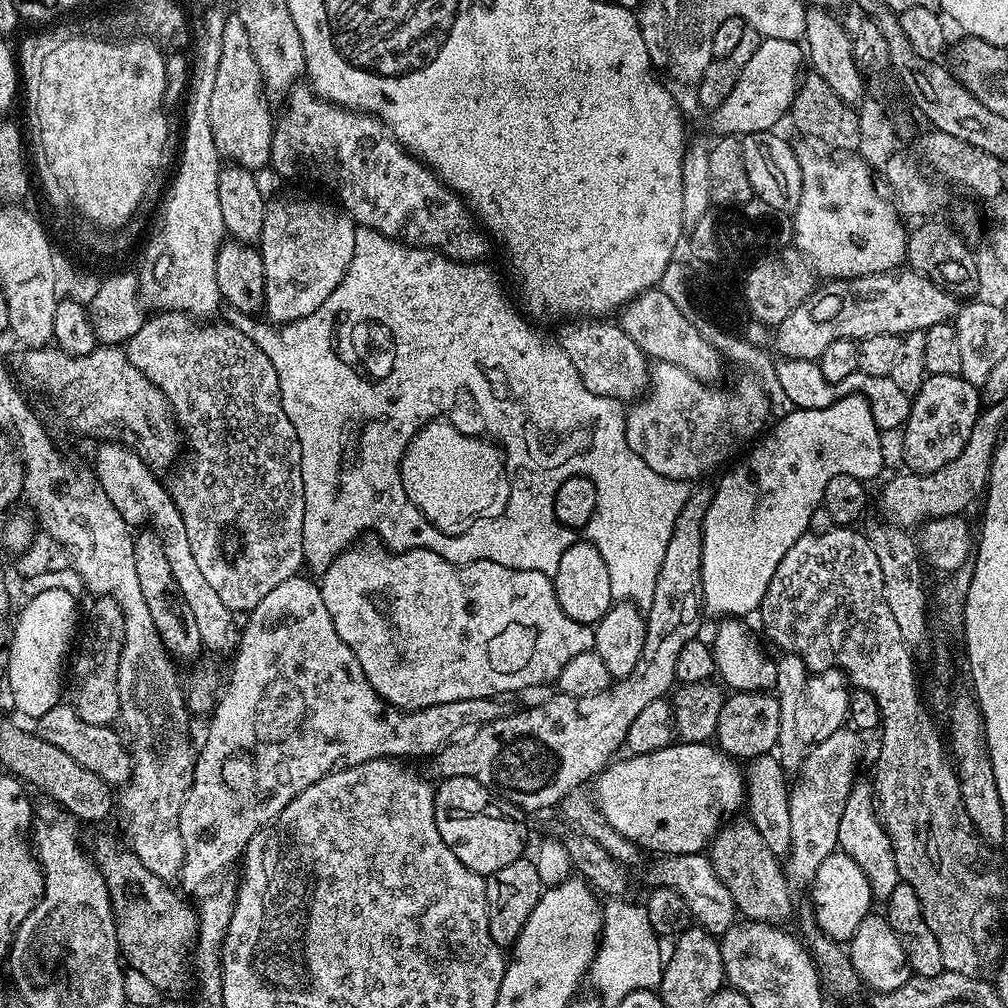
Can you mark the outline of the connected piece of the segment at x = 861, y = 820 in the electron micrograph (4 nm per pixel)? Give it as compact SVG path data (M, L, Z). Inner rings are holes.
M857 783L853 787L850 798L846 798L846 810L842 810L842 822L838 822L838 848L850 858L866 874L866 882L870 882L873 901L887 902L890 894L894 894L894 886L902 881L898 874L898 862L894 862L894 846L876 817L874 788L871 783Z

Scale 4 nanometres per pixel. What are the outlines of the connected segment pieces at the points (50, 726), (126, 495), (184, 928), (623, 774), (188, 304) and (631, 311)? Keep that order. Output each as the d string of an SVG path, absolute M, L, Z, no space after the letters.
M68 702L55 704L53 708L46 710L46 714L38 717L38 724L38 735L41 738L58 746L58 750L70 754L74 762L82 762L86 770L94 770L94 774L98 774L98 778L102 778L107 784L123 786L132 776L132 754L115 727L84 722Z
M100 442L96 448L96 464L94 463L94 475L96 481L106 490L106 498L114 502L114 510L122 514L122 518L129 526L147 526L152 528L162 538L162 547L166 550L166 559L170 562L170 571L174 573L174 579L178 581L178 586L182 594L186 597L191 612L194 614L194 622L198 625L200 643L205 649L212 652L231 653L238 643L238 624L235 624L234 613L226 608L222 598L210 587L210 582L202 575L202 569L198 566L198 558L194 558L194 546L190 534L186 534L186 522L182 522L182 514L178 514L178 506L174 506L171 491L167 487L160 485L161 477L149 468L141 456L129 448L123 442Z
M98 841L94 859L110 894L112 914L116 917L116 937L127 967L141 972L161 994L180 994L190 984L190 961L200 925L197 909L193 905L191 908L183 900L185 897L172 889L169 881L146 870L146 866L142 866L142 862L123 843Z
M673 742L662 750L654 750L641 756L628 754L625 757L625 760L617 759L609 763L608 767L595 777L594 799L606 822L610 822L614 830L630 838L641 849L649 848L656 852L655 854L670 856L703 853L720 831L722 822L735 817L739 813L736 811L745 807L746 781L741 765L721 752L715 743Z
M208 8L204 12L204 17L200 20L200 29L195 29L194 43L190 48L190 71L188 73L188 86L186 89L186 103L184 108L184 141L180 144L180 165L176 168L176 181L172 184L172 189L168 192L168 201L164 204L164 233L161 234L160 240L164 243L164 249L160 252L160 257L156 260L156 265L152 268L152 276L139 277L138 283L140 285L140 295L145 305L153 304L156 310L163 310L166 312L178 311L188 313L193 318L212 318L216 315L215 312L222 308L222 301L220 298L220 291L218 290L218 274L216 259L218 258L218 250L220 245L226 239L224 231L224 223L222 222L222 205L218 202L218 174L222 167L222 157L220 151L214 146L214 130L210 130L210 97L214 90L214 81L218 75L218 61L222 58L222 29L225 28L228 21L229 13L223 12L220 8Z
M659 286L638 294L618 313L621 330L630 334L630 338L634 338L645 356L662 364L678 366L686 370L686 374L694 374L694 378L704 384L715 385L719 381L716 379L724 372L726 360L718 349L702 336L699 327L694 322L692 325L692 320L693 317L683 313Z

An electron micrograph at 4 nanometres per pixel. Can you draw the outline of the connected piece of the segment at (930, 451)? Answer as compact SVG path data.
M925 375L922 386L912 397L912 409L902 429L907 471L925 476L934 470L942 470L946 462L954 462L954 458L962 454L962 446L966 446L970 430L974 430L974 422L981 411L982 401L977 385L966 382L961 375Z

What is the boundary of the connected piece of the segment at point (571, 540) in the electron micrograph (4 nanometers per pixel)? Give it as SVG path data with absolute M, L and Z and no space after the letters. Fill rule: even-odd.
M357 227L356 237L354 238L354 258L350 258L350 266L346 270L342 282L338 282L338 286L332 291L330 298L326 298L326 302L322 302L322 306L318 306L318 310L314 310L314 314L306 314L306 318L285 324L279 330L272 330L276 332L263 332L258 325L251 324L248 321L251 319L248 318L240 318L235 321L238 330L260 344L263 353L266 354L267 358L270 358L271 365L274 366L275 373L278 374L282 409L290 418L290 426L294 426L294 434L298 434L298 442L302 446L302 487L305 491L304 563L308 568L312 567L316 574L322 574L328 569L328 563L339 552L343 552L345 548L357 543L363 537L360 536L363 532L372 531L377 532L381 536L377 537L394 552L407 552L409 548L429 548L431 552L438 554L442 559L448 560L452 564L473 564L475 560L489 560L490 562L498 562L498 566L510 566L514 570L538 570L542 574L555 577L558 562L562 562L562 554L566 554L566 550L570 550L570 546L576 543L578 536L573 529L562 526L562 522L558 522L558 518L554 514L554 494L558 494L558 486L562 486L562 482L566 482L566 478L590 476L594 486L600 484L600 500L612 500L612 484L616 484L616 488L620 488L620 484L624 484L624 488L628 488L628 484L640 484L640 492L648 492L648 532L640 532L640 536L644 536L644 540L648 540L648 544L628 544L628 540L636 540L636 536L632 536L632 532L628 532L628 528L636 528L636 520L628 520L628 516L624 516L624 512L616 512L616 524L624 524L624 556L628 556L628 548L640 548L640 552L644 552L644 548L648 548L648 572L644 572L644 580L636 580L636 584L628 584L628 588L624 588L624 584L616 584L616 592L612 595L613 601L616 602L631 601L637 606L647 606L652 603L654 598L654 582L658 582L658 570L662 566L662 558L666 554L666 546L670 534L674 530L674 522L678 518L682 506L688 501L689 485L682 480L671 480L665 476L654 474L654 470L650 470L650 466L646 466L646 462L642 462L642 458L638 458L638 454L634 454L634 450L630 450L630 446L626 442L626 430L624 429L625 409L617 401L609 400L606 396L591 392L584 385L578 370L574 370L574 362L570 362L568 355L559 346L552 345L551 348L550 345L544 344L543 338L527 324L529 321L519 311L516 313L512 309L507 294L500 289L500 284L492 277L491 270L483 268L484 266L480 262L461 264L459 260L449 260L448 257L433 249L409 246L403 242L390 240L380 232L374 231L373 228Z

